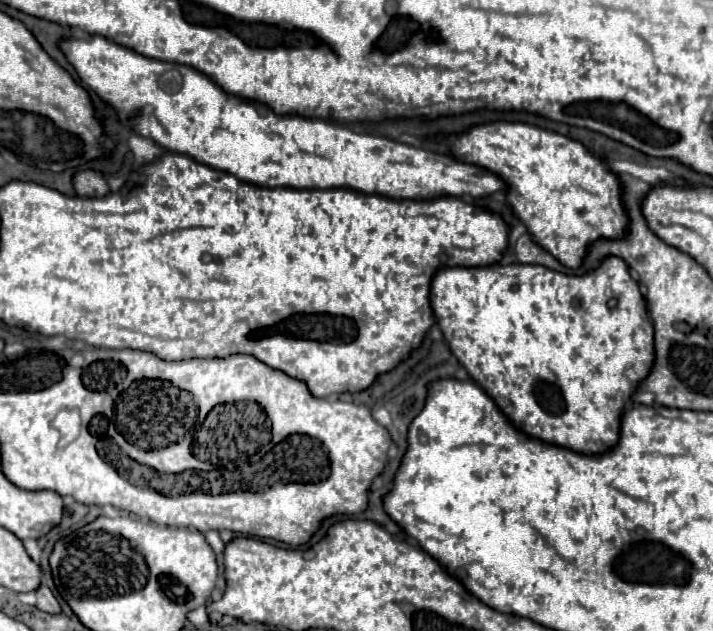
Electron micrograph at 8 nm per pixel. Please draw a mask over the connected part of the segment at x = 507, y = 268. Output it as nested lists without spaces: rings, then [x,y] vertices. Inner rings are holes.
[[[608,257],[602,261],[602,265],[594,271],[588,271],[584,275],[564,275],[546,267],[534,267],[524,263],[512,263],[512,265],[488,265],[488,267],[446,267],[436,271],[432,283],[430,283],[430,303],[432,313],[436,317],[436,323],[442,329],[442,335],[450,347],[450,351],[456,355],[456,359],[464,365],[464,369],[470,373],[470,377],[480,383],[480,387],[496,401],[500,411],[526,435],[536,437],[544,443],[560,445],[578,453],[604,453],[612,449],[612,445],[618,443],[620,437],[620,415],[626,403],[630,403],[634,389],[644,381],[648,375],[652,363],[654,363],[654,327],[646,313],[646,301],[640,293],[638,283],[630,277],[628,265],[620,257]],[[614,299],[614,317],[610,311],[610,301]]]

